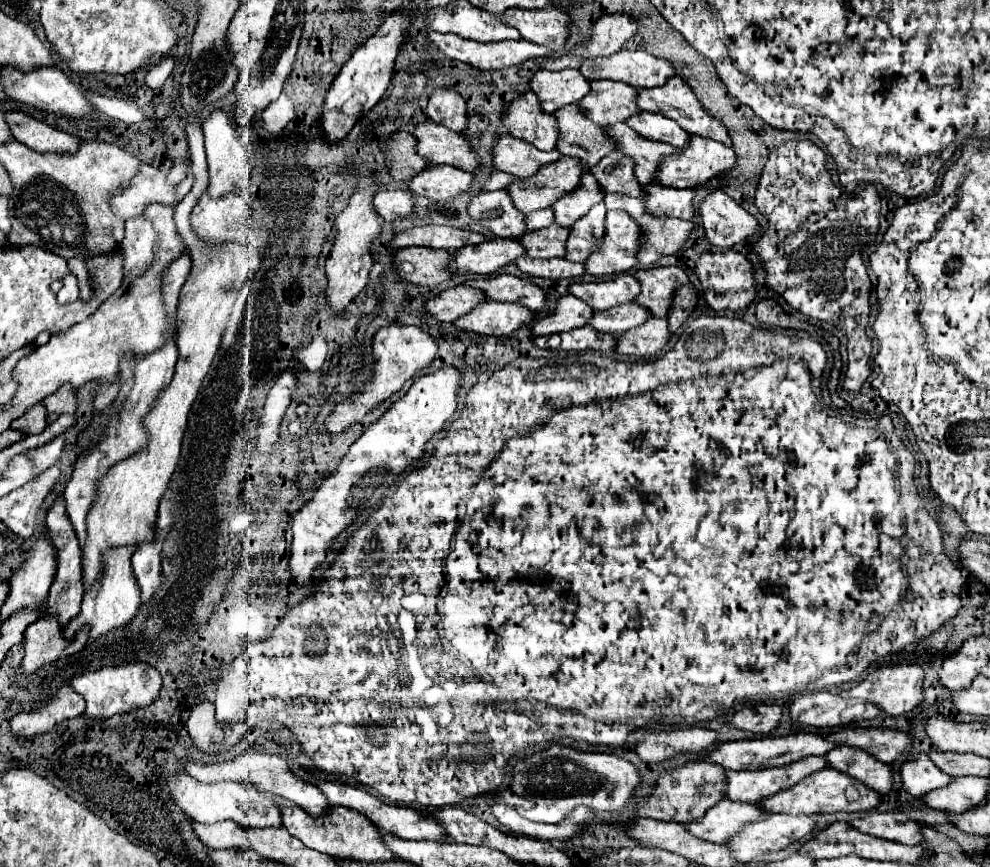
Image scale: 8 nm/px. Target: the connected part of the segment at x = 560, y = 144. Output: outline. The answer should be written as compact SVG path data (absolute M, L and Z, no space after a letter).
M565 105L553 113L557 119L557 151L565 157L575 157L583 167L591 169L607 153L615 149L615 143L603 133L599 125L589 121L577 105Z

